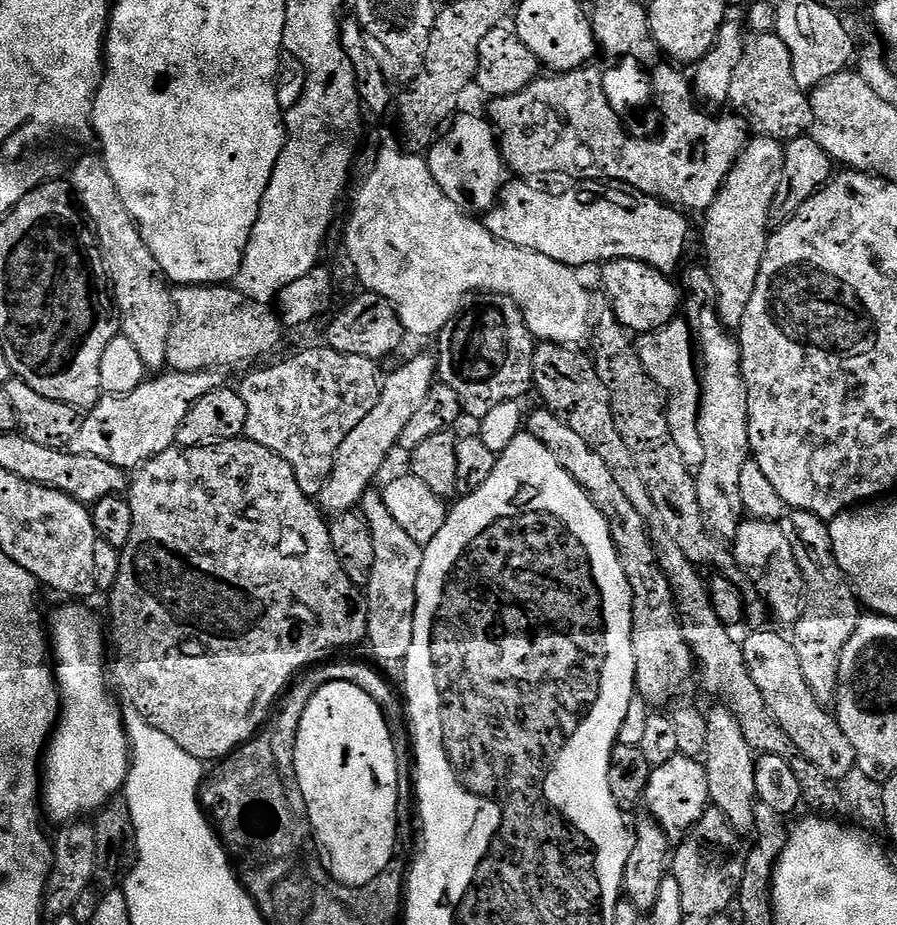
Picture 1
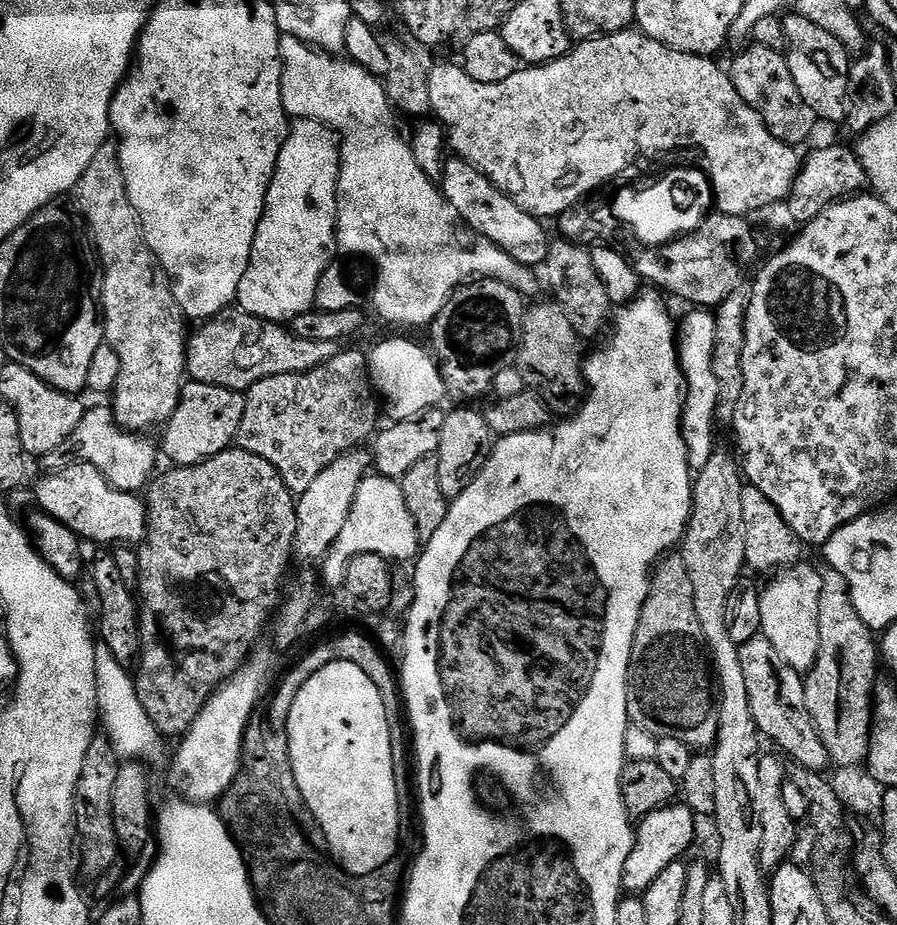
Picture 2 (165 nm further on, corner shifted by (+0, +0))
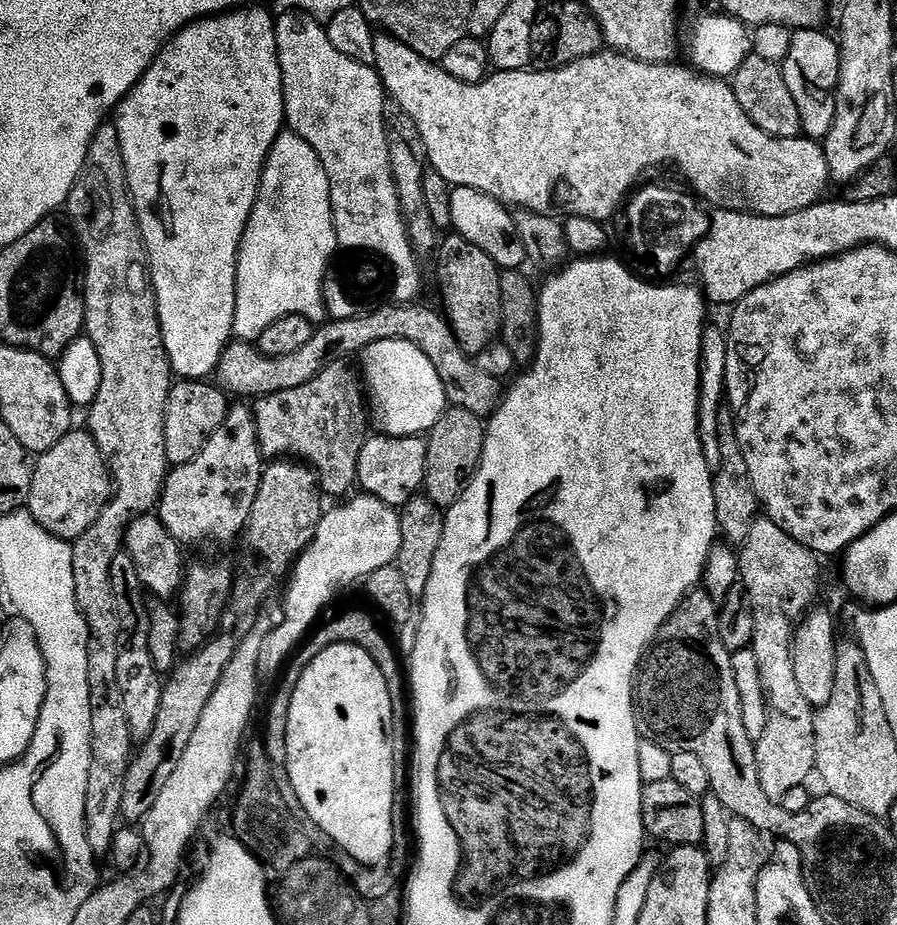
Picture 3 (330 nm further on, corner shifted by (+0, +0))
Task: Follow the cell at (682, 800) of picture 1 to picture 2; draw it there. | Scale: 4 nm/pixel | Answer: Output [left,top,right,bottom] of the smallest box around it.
[622,802,698,894]

